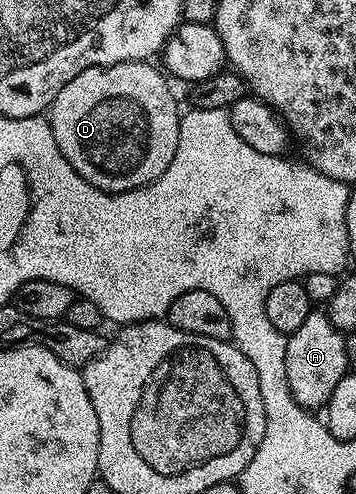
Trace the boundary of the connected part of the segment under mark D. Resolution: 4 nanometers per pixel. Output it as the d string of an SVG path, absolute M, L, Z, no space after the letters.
M148 61L90 67L74 75L74 79L70 79L52 100L50 120L54 139L70 167L94 187L105 189L107 193L140 189L170 167L170 159L174 159L174 151L178 151L182 109L176 106L176 97L168 86L169 78L157 69Z

